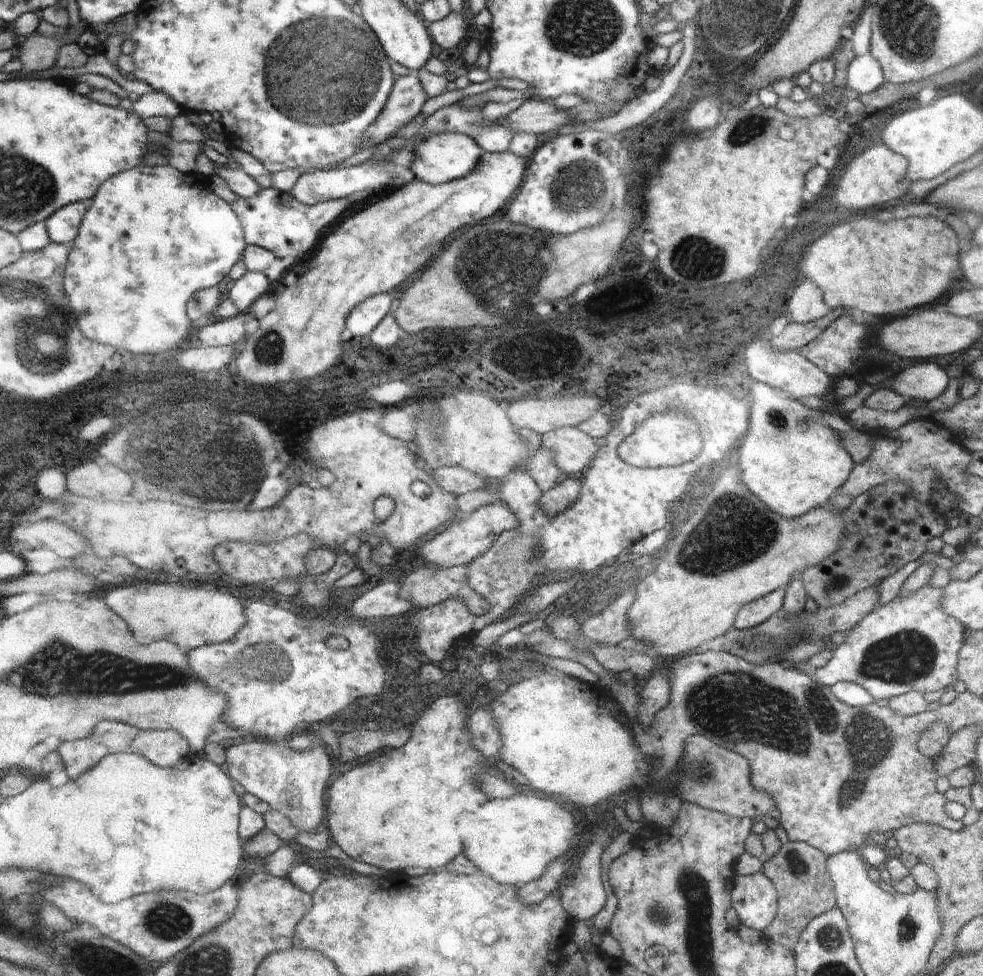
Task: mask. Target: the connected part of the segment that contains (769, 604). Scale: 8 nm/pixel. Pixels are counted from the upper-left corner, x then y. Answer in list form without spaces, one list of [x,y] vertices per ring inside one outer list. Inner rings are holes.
[[[780,587],[770,594],[764,595],[762,599],[748,603],[738,612],[734,627],[738,630],[746,630],[752,629],[760,623],[768,622],[771,616],[782,610],[786,592],[787,587]]]

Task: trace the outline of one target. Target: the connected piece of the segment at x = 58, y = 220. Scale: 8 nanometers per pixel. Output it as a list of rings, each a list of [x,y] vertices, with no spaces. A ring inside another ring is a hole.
[[[84,202],[70,203],[47,220],[54,243],[74,244],[81,234],[83,220],[89,211]]]

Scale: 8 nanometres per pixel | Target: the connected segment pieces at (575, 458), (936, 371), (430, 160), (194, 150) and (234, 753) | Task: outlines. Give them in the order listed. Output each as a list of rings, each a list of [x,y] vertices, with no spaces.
[[[560,428],[553,430],[542,436],[542,448],[548,448],[555,453],[555,464],[559,466],[562,476],[572,476],[588,470],[588,464],[592,462],[594,454],[598,452],[600,446],[594,444],[596,438],[592,440],[588,434],[580,432],[578,428]]]
[[[912,363],[894,374],[887,385],[908,401],[937,402],[939,394],[948,386],[946,372],[936,363]]]
[[[444,131],[430,133],[415,144],[415,158],[409,164],[416,179],[433,185],[470,175],[480,163],[485,150],[472,138],[462,133]]]
[[[150,131],[149,137],[151,142],[162,142],[164,147],[171,152],[167,157],[169,165],[178,168],[180,172],[186,174],[196,173],[198,170],[198,156],[204,152],[202,143],[192,142],[171,142],[169,135],[159,133],[158,131]]]
[[[252,738],[250,741],[231,746],[226,750],[226,753],[228,772],[236,782],[244,786],[245,792],[264,800],[272,810],[278,810],[280,814],[284,814],[299,831],[320,832],[321,825],[325,825],[326,821],[324,793],[328,785],[328,778],[330,778],[332,772],[330,765],[333,757],[332,748],[325,746],[325,748],[315,747],[311,749],[310,747],[304,751],[294,751],[286,744],[279,745],[272,741]]]

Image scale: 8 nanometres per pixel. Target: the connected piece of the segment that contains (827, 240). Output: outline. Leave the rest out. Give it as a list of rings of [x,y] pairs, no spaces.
[[[863,215],[858,220],[834,226],[826,236],[816,240],[802,258],[804,278],[816,280],[823,292],[823,299],[830,310],[859,310],[880,321],[900,317],[904,310],[932,306],[936,298],[944,296],[950,282],[958,276],[958,236],[940,218],[908,217],[881,223],[874,215]]]

